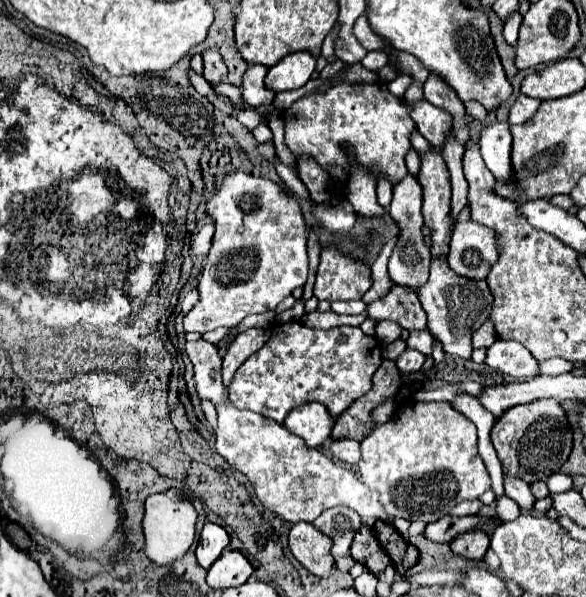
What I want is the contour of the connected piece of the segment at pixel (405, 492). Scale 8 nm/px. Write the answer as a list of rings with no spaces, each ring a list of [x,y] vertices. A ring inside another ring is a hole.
[[[411,403],[389,423],[361,441],[359,475],[379,493],[389,517],[431,523],[457,503],[477,499],[491,489],[491,479],[477,451],[475,425],[449,403]]]

